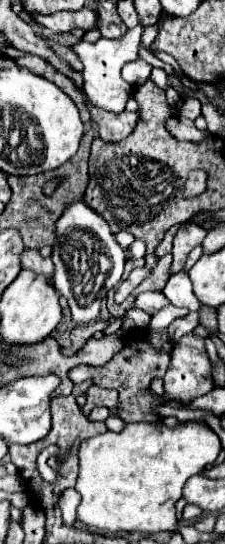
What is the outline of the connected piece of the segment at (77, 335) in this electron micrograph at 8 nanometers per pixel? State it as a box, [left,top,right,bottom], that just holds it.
[61,320,108,355]

